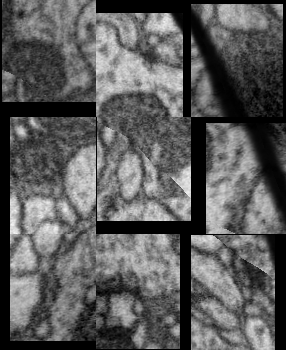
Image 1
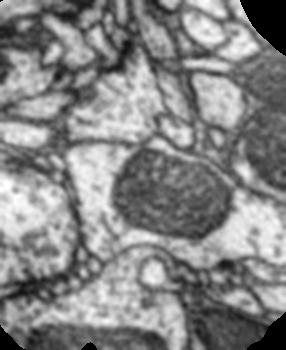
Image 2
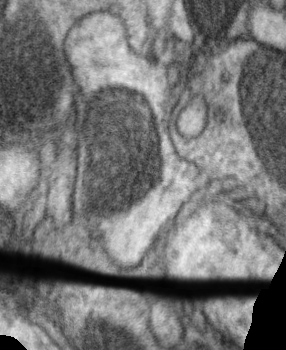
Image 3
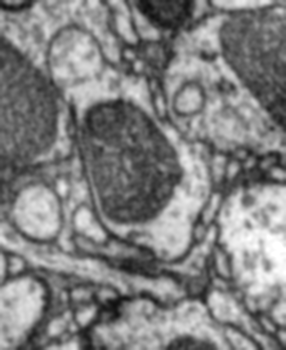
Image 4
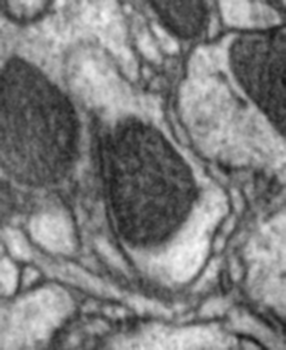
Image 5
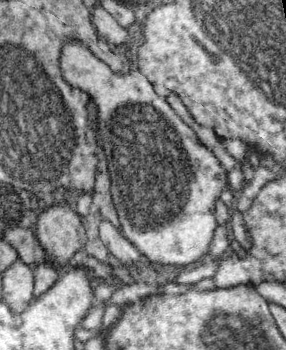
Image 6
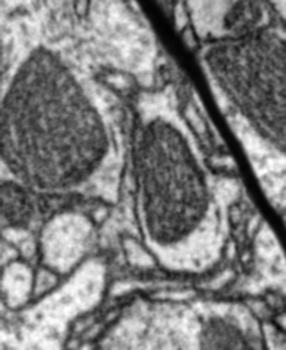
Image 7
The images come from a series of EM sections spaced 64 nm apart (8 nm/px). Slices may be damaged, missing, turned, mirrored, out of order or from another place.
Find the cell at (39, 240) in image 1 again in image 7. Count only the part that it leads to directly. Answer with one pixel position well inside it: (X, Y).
(17, 277)

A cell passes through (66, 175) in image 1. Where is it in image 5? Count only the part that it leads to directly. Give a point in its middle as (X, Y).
(52, 230)

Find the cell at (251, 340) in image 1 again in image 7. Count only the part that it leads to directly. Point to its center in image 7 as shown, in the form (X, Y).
(280, 349)

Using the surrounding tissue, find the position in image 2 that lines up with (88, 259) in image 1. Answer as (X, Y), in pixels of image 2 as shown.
(157, 40)

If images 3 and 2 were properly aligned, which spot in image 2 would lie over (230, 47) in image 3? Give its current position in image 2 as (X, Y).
(187, 332)

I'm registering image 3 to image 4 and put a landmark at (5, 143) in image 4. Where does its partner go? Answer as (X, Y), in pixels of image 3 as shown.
(3, 106)

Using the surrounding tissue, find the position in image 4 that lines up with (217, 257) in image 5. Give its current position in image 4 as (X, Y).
(200, 242)

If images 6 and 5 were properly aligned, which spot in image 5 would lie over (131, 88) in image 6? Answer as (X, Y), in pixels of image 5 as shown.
(144, 110)

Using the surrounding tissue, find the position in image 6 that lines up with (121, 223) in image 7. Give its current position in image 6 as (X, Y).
(104, 219)

